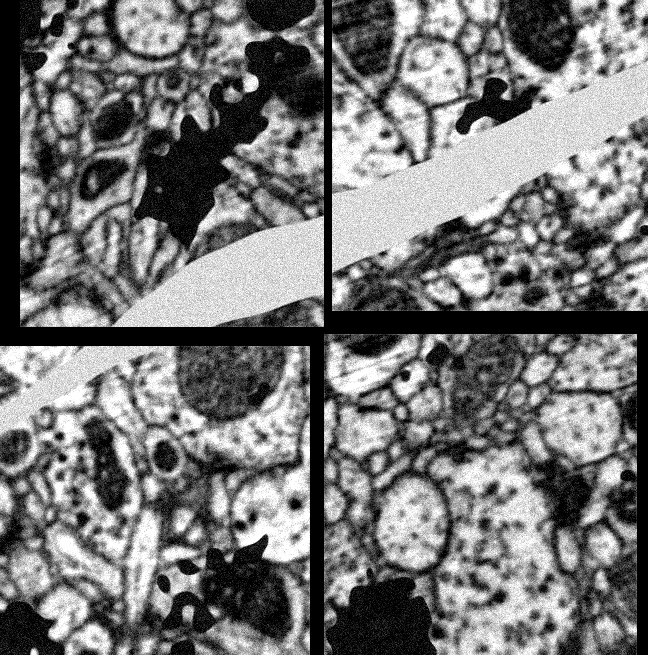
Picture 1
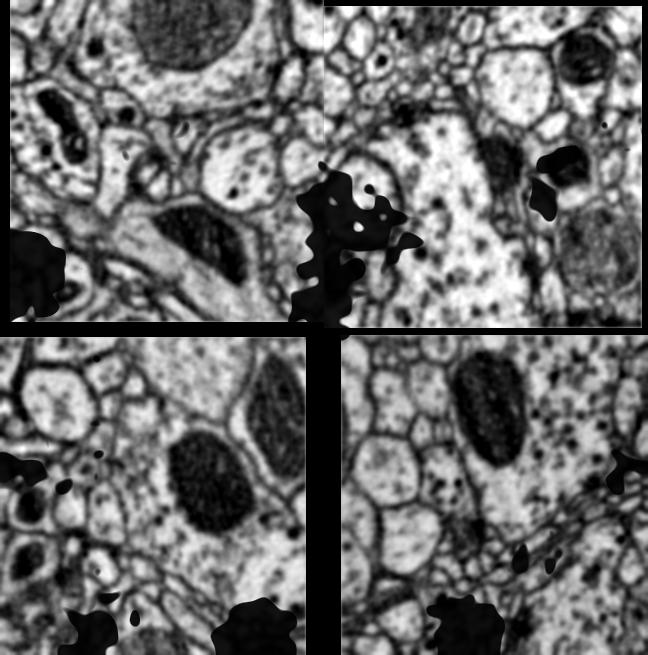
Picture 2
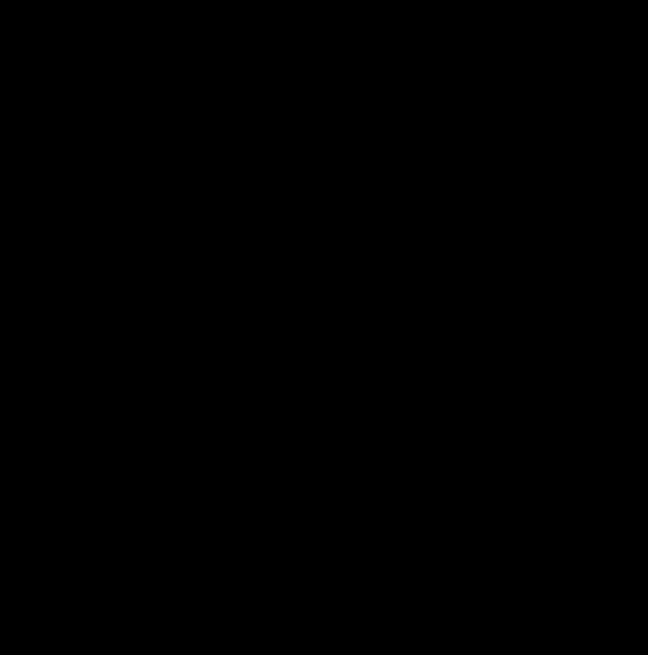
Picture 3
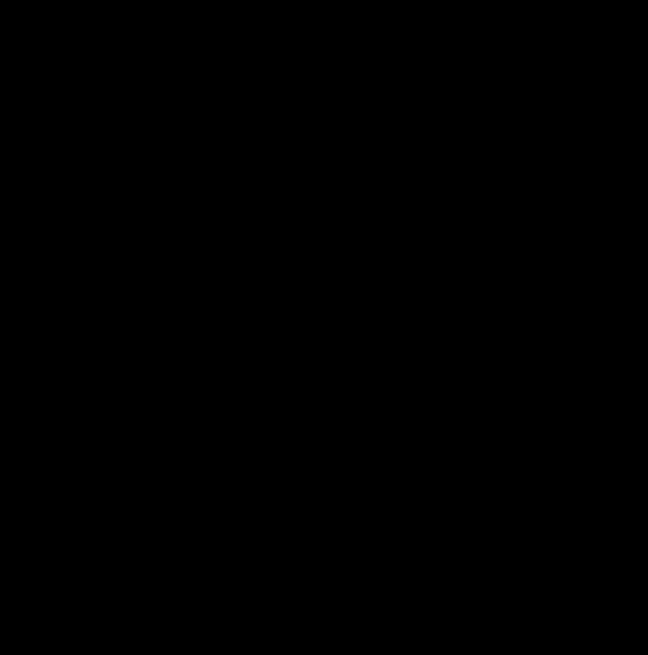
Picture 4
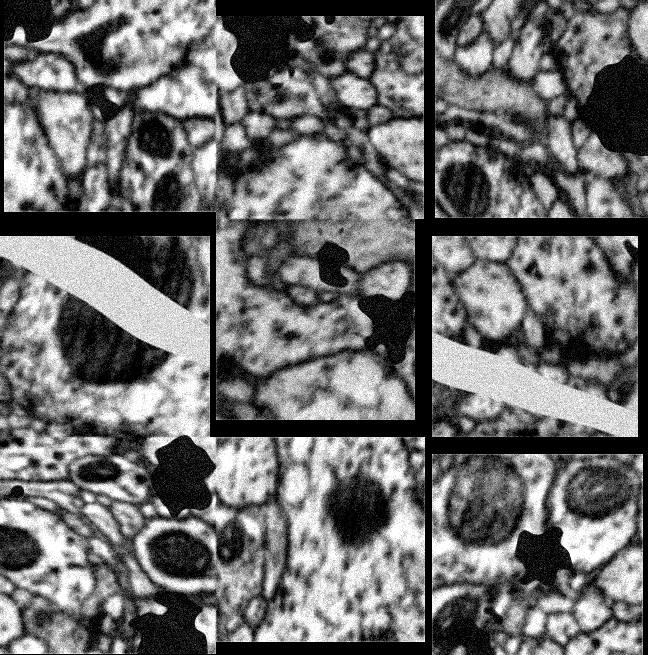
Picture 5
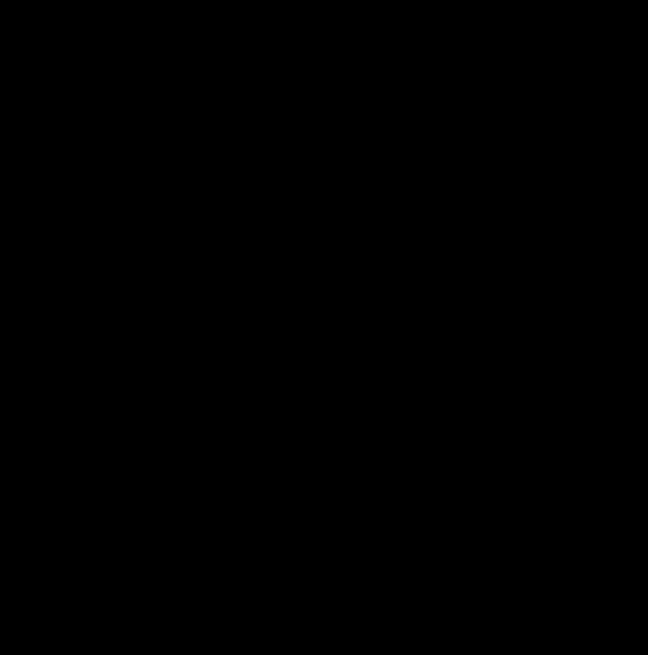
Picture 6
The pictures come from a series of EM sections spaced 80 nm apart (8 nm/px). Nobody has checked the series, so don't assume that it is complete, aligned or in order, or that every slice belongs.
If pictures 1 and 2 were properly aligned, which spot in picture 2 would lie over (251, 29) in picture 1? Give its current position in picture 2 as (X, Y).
(162, 419)

